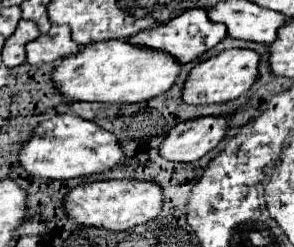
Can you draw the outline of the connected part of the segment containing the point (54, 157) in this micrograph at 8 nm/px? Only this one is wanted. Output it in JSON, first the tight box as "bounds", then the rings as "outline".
{"bounds":[19,115,127,179],"outline":[[[55,115],[49,121],[43,121],[35,131],[31,141],[21,149],[19,161],[25,167],[27,173],[33,177],[43,179],[77,179],[77,177],[89,177],[97,173],[105,173],[113,169],[115,165],[123,163],[127,159],[119,139],[99,127],[93,121],[81,119],[77,115]]]}

